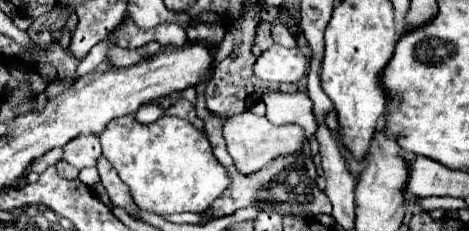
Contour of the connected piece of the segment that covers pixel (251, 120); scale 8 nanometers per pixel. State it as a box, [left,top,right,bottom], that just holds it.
[222,111,306,175]

